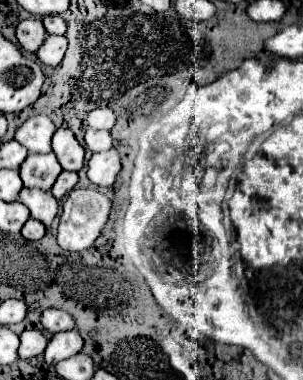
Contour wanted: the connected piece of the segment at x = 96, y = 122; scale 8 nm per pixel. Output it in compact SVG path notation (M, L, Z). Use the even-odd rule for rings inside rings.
M94 109L88 113L88 125L94 129L112 129L116 115L112 109Z

